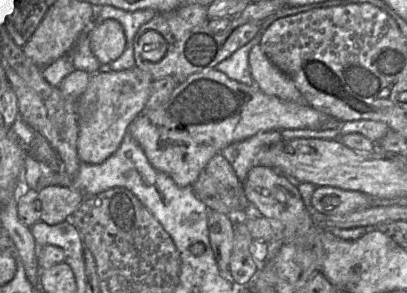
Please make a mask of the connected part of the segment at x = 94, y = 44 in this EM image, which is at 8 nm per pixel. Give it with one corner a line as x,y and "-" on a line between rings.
113,18
93,22
86,28
86,39
92,54
104,64
116,60
126,45
123,28

